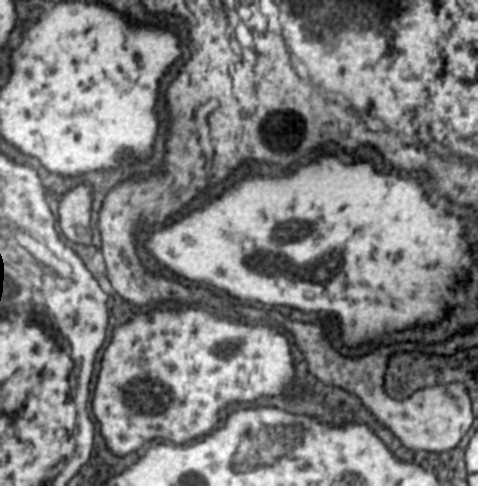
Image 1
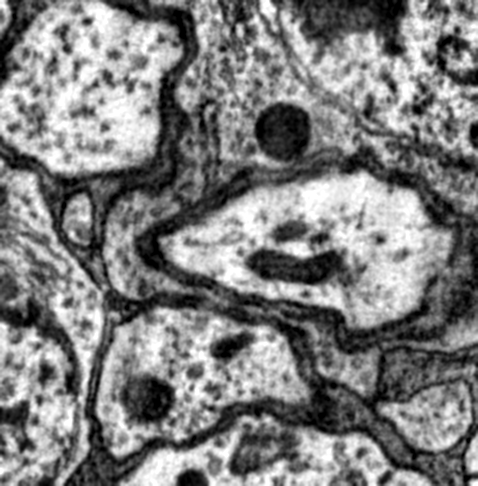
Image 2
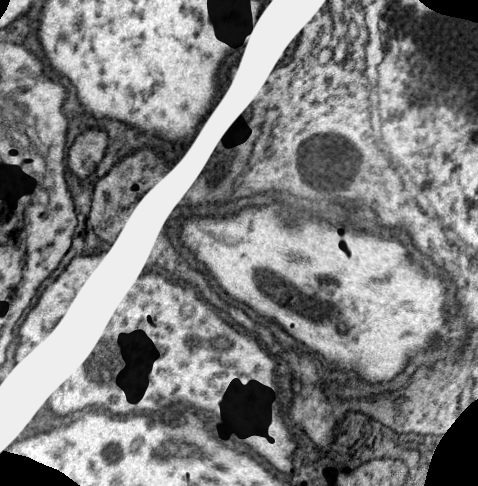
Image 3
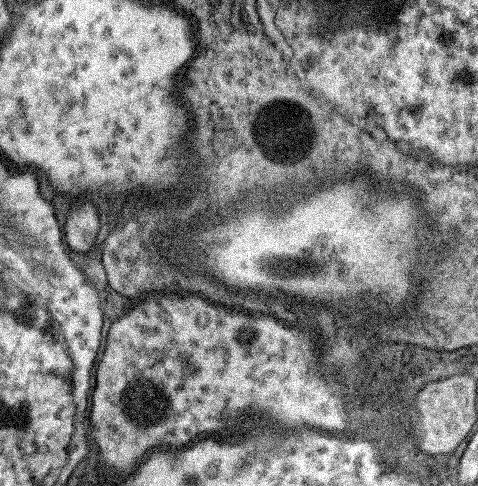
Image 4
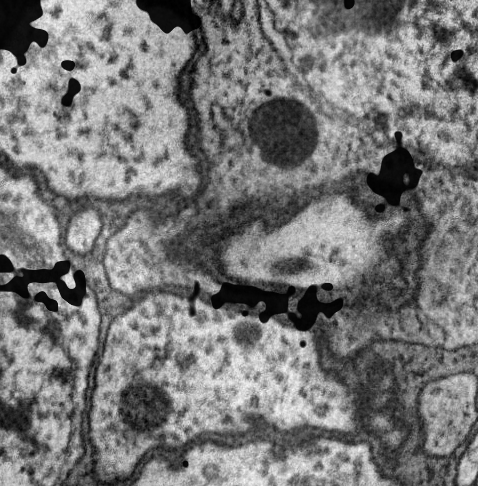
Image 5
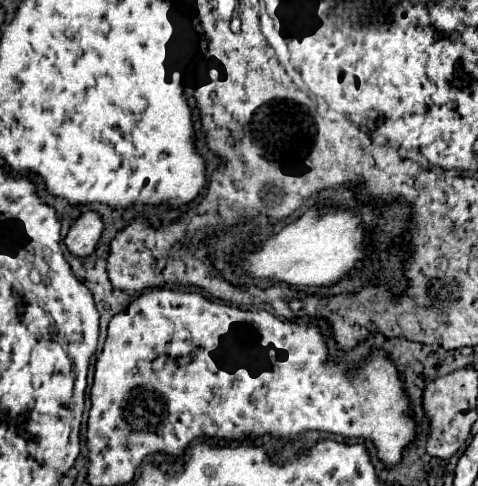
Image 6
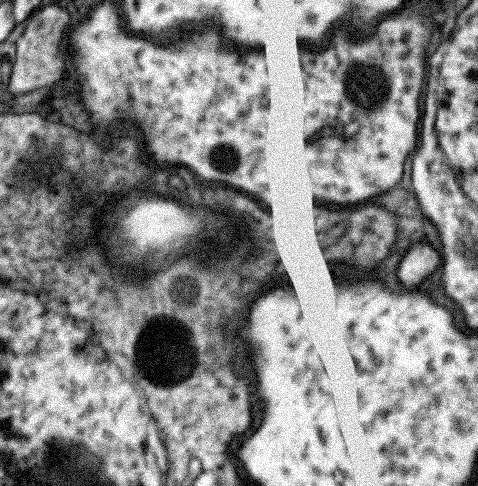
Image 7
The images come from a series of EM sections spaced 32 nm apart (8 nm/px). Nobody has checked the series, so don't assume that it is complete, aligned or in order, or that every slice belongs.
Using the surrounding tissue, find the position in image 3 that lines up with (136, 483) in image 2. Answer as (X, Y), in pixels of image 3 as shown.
(66, 436)

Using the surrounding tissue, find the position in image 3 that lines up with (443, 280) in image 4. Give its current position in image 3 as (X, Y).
(428, 369)

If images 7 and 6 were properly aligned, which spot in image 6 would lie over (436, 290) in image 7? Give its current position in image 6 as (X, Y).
(64, 212)

